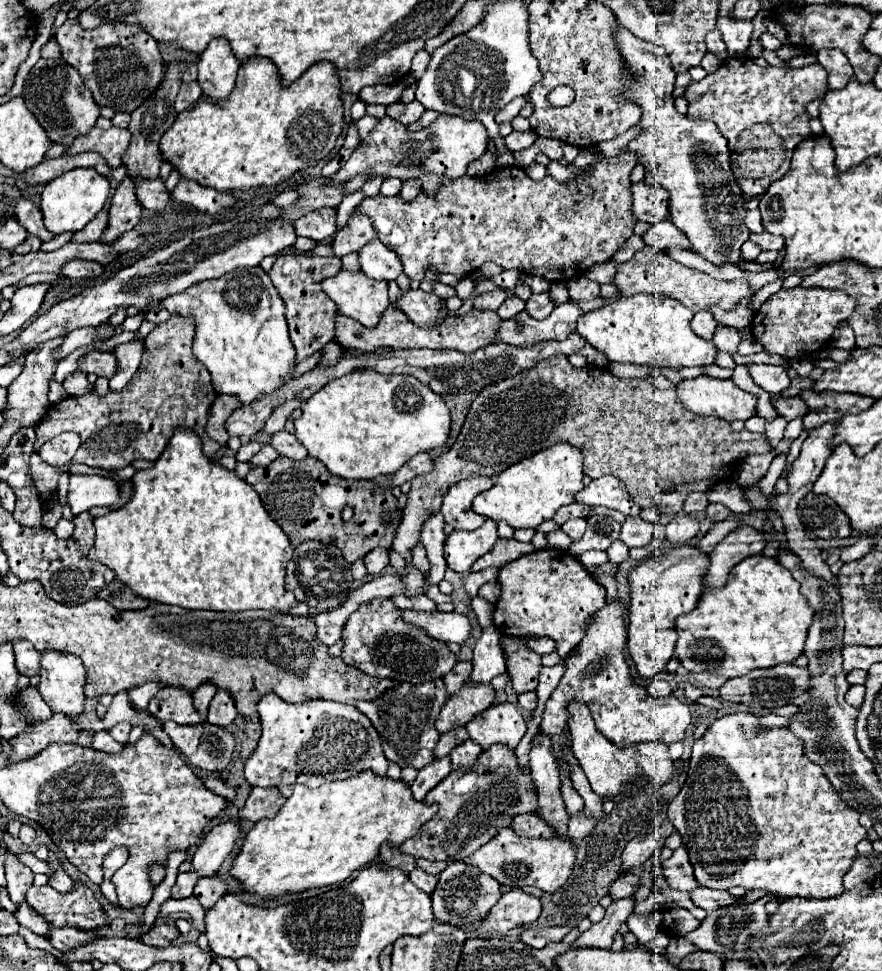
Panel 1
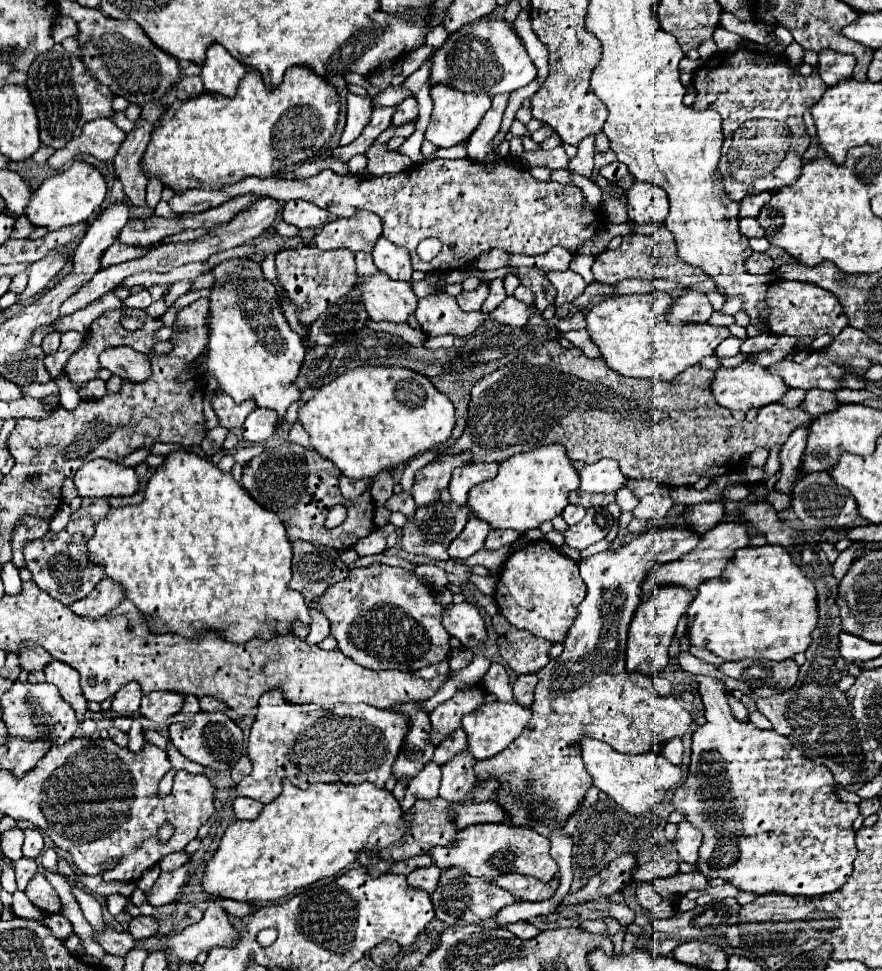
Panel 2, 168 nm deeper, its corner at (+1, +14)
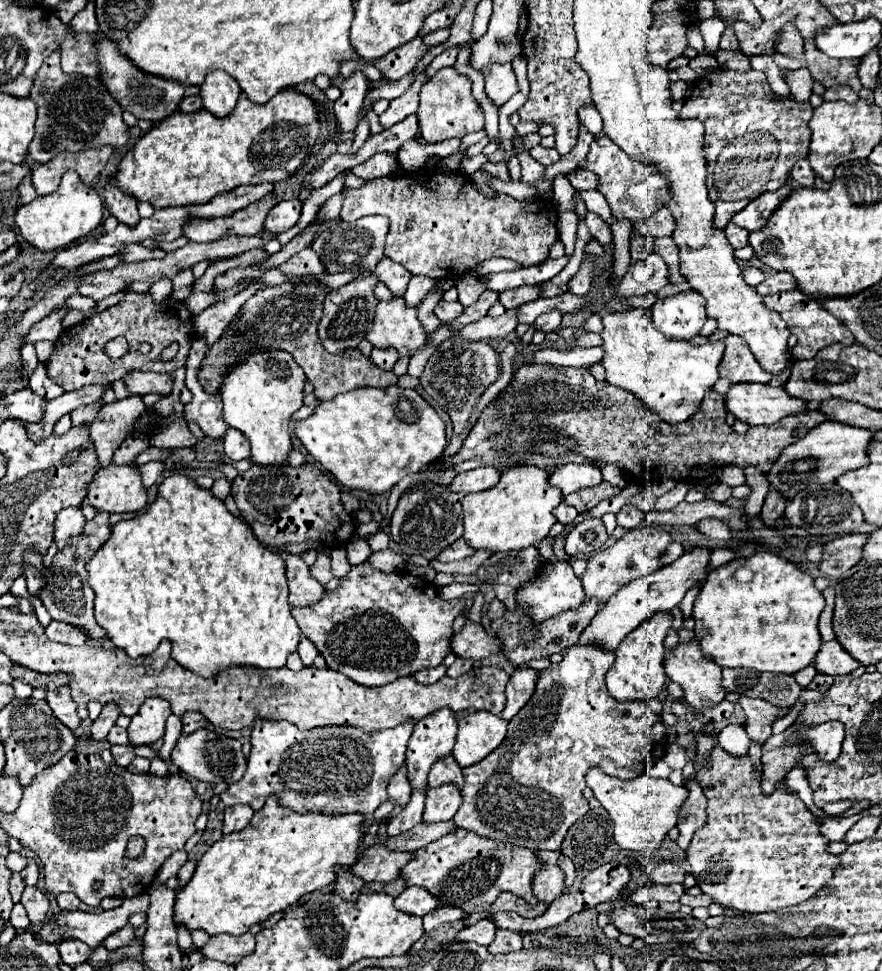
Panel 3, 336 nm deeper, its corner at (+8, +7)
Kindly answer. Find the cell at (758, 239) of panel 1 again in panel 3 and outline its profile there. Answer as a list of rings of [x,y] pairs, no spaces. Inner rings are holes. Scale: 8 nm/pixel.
[[[732,221],[728,223],[728,227],[724,229],[724,233],[726,233],[726,237],[728,237],[728,243],[730,243],[734,249],[740,249],[740,247],[746,247],[746,245],[748,245],[748,235],[750,235],[750,231],[738,227],[738,225],[732,223]]]

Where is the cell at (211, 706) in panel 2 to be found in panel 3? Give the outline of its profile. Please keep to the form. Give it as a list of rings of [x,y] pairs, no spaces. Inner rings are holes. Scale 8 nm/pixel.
[[[184,713],[180,719],[182,719],[182,733],[184,735],[198,731],[202,727],[208,727],[208,721],[200,713]]]

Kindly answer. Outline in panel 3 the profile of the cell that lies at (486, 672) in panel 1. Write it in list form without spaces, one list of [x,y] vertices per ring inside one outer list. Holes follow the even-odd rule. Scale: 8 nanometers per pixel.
[[[254,721],[254,729],[250,735],[252,751],[248,755],[248,769],[244,777],[232,785],[220,795],[220,801],[224,805],[236,805],[244,803],[250,805],[254,811],[262,809],[266,799],[270,795],[276,795],[280,805],[298,811],[298,813],[328,813],[328,815],[340,815],[340,813],[360,813],[364,815],[362,831],[366,833],[368,827],[374,823],[374,811],[388,801],[388,777],[404,765],[404,753],[408,737],[412,735],[414,723],[402,723],[394,729],[384,729],[376,733],[364,733],[362,729],[354,727],[318,727],[310,731],[302,731],[288,721]]]

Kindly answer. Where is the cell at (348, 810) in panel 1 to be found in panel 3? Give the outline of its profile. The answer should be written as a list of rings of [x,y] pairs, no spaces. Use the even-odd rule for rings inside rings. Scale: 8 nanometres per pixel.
[[[272,795],[266,805],[254,813],[250,825],[238,833],[232,833],[232,835],[226,835],[222,837],[220,841],[216,841],[204,855],[202,859],[198,861],[196,865],[196,871],[192,875],[192,879],[188,881],[188,885],[184,885],[176,897],[176,905],[174,905],[174,925],[176,927],[186,927],[188,931],[194,931],[194,929],[202,929],[206,931],[208,935],[218,935],[218,933],[230,933],[230,935],[242,935],[246,931],[250,931],[252,925],[258,925],[262,921],[266,921],[270,915],[278,913],[278,911],[284,911],[286,907],[294,905],[302,895],[306,893],[314,893],[314,891],[320,891],[324,887],[328,887],[330,883],[336,881],[336,871],[338,869],[348,869],[356,863],[358,859],[358,847],[360,847],[360,841],[362,841],[362,821],[364,817],[358,815],[358,813],[352,813],[352,815],[322,815],[322,813],[294,813],[292,809],[288,807],[280,807],[276,797]]]

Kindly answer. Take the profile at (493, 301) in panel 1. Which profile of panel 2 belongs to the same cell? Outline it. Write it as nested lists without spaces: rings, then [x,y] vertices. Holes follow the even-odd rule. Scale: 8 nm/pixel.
[[[481,282],[475,290],[461,292],[455,300],[463,310],[479,310],[487,296],[489,296],[489,282]]]

